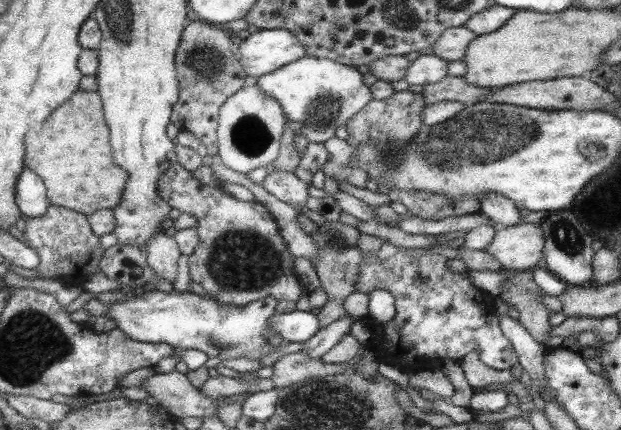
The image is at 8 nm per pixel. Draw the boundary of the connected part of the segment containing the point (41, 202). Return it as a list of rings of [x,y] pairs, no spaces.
[[[27,166],[17,185],[16,200],[21,212],[28,218],[45,216],[52,205],[47,196],[44,180]]]

